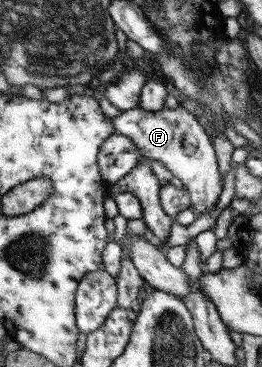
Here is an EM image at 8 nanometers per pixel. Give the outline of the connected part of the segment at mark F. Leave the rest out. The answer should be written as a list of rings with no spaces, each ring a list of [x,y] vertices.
[[[182,106],[160,111],[148,111],[140,107],[121,112],[111,121],[113,121],[116,134],[132,139],[141,155],[160,161],[183,182],[182,186],[189,191],[194,203],[193,207],[199,215],[217,207],[225,186],[217,151],[206,129],[190,111]]]

